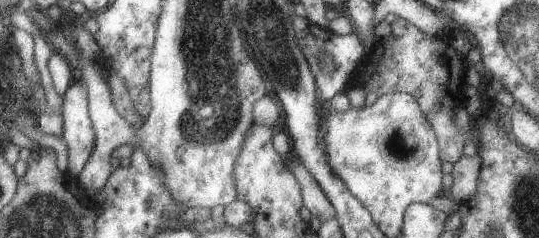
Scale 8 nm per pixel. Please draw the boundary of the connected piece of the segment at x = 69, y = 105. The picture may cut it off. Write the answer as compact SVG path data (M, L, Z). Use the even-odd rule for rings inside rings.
M83 79L82 83L77 82L73 84L69 88L69 91L66 93L64 97L64 116L66 119L64 140L69 147L69 172L76 180L79 180L83 173L83 170L89 163L89 160L92 158L93 152L96 150L98 138L96 132L96 124L94 123L90 112L90 91L88 90L88 87L85 87L85 85L83 85Z

